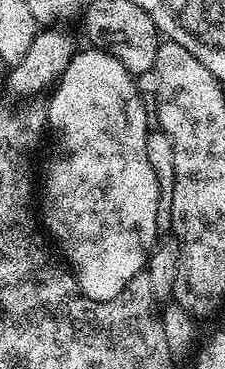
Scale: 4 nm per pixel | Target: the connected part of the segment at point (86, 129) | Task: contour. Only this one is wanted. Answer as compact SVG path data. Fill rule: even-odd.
M86 50L72 54L69 65L50 92L51 100L45 103L47 127L55 134L59 152L43 179L41 223L46 234L59 242L62 258L72 269L83 296L93 301L109 301L120 298L130 288L127 286L134 281L135 274L147 266L148 254L157 242L159 185L146 156L149 111L139 100L136 80L117 57L107 51Z

